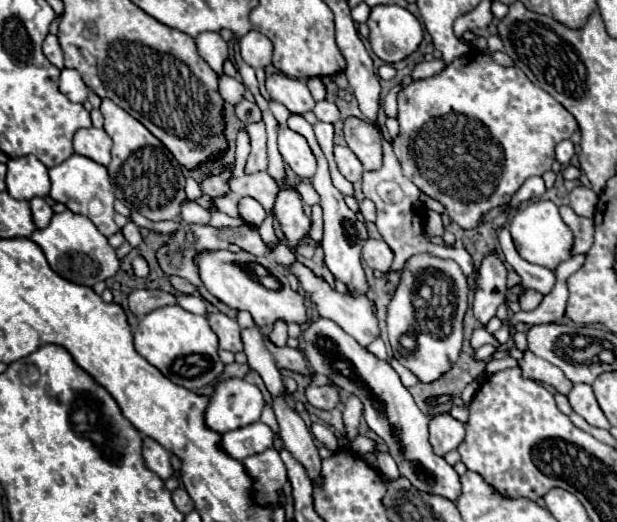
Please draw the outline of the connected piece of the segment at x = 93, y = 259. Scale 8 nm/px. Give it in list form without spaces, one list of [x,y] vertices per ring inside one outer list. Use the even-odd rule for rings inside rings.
[[[69,210],[53,214],[51,224],[47,228],[35,230],[31,234],[31,240],[43,250],[51,270],[69,282],[81,286],[93,286],[99,280],[115,276],[115,272],[119,270],[119,260],[115,256],[115,250],[107,244],[107,238],[97,230],[97,226],[87,216]]]

